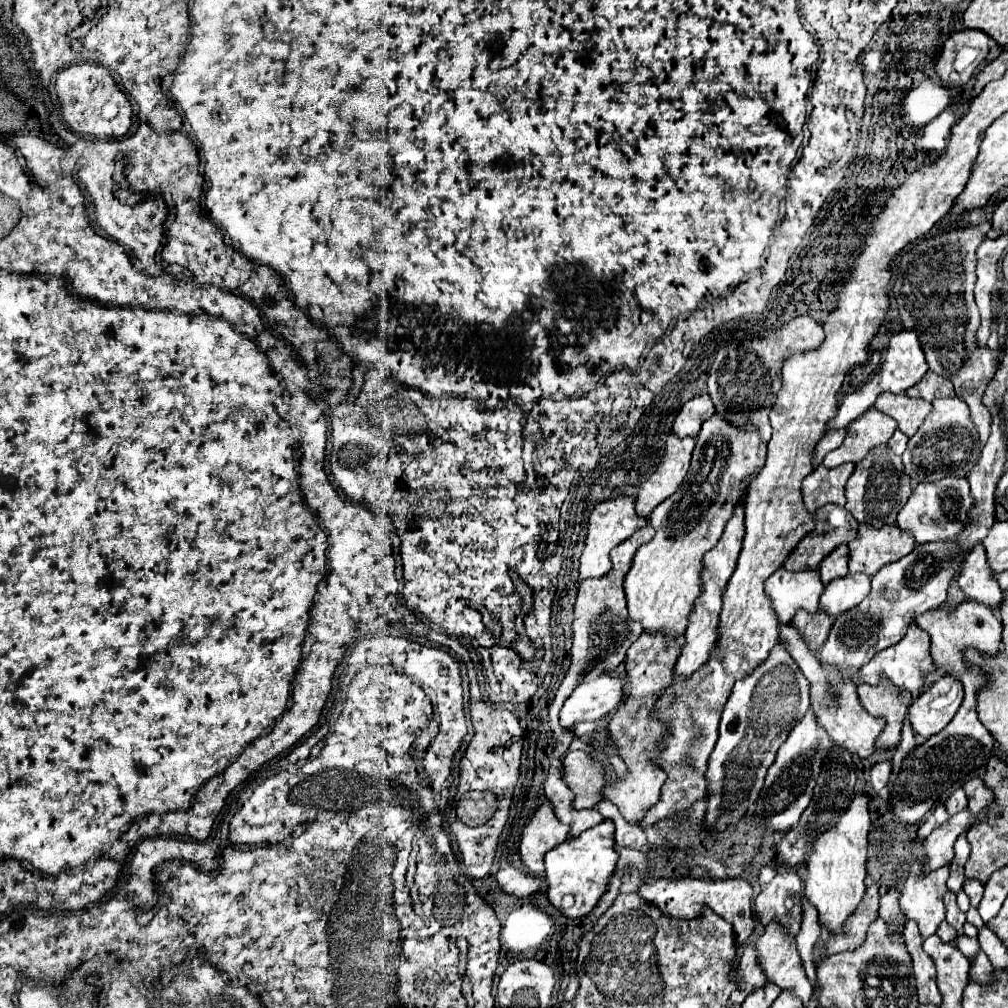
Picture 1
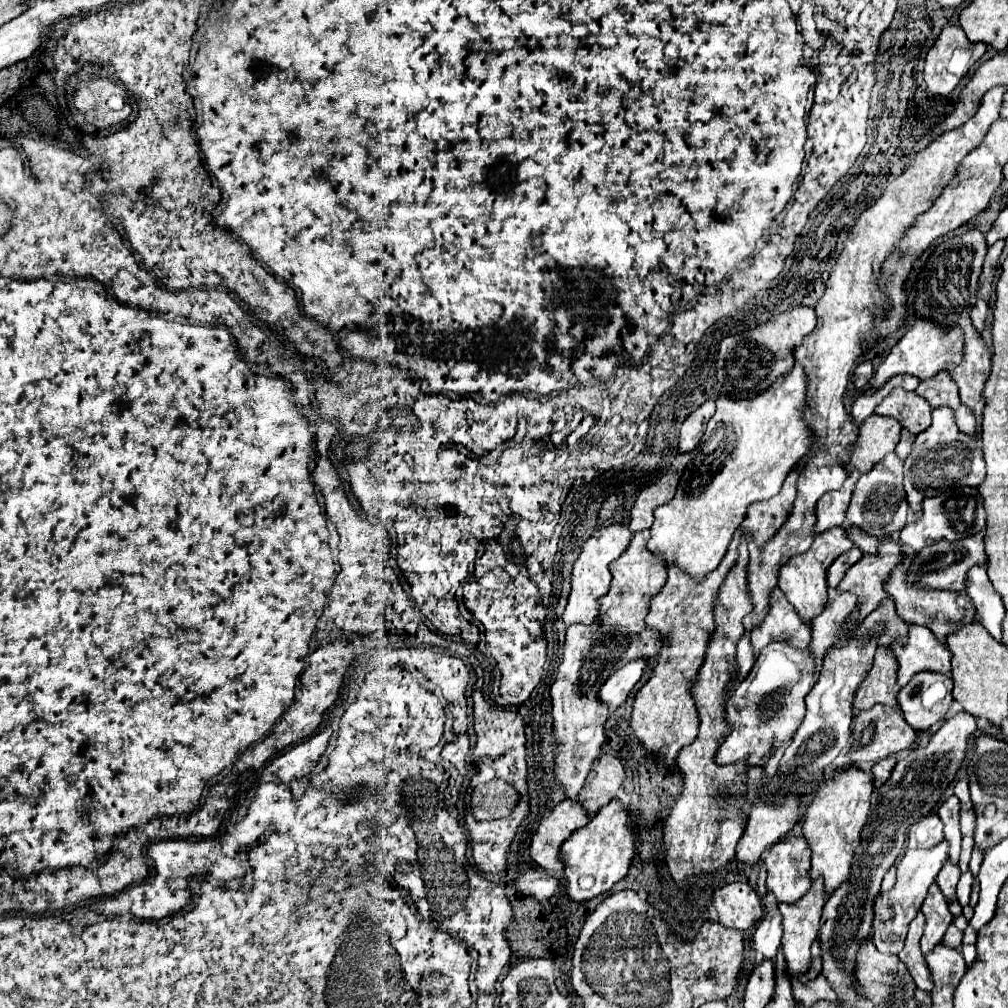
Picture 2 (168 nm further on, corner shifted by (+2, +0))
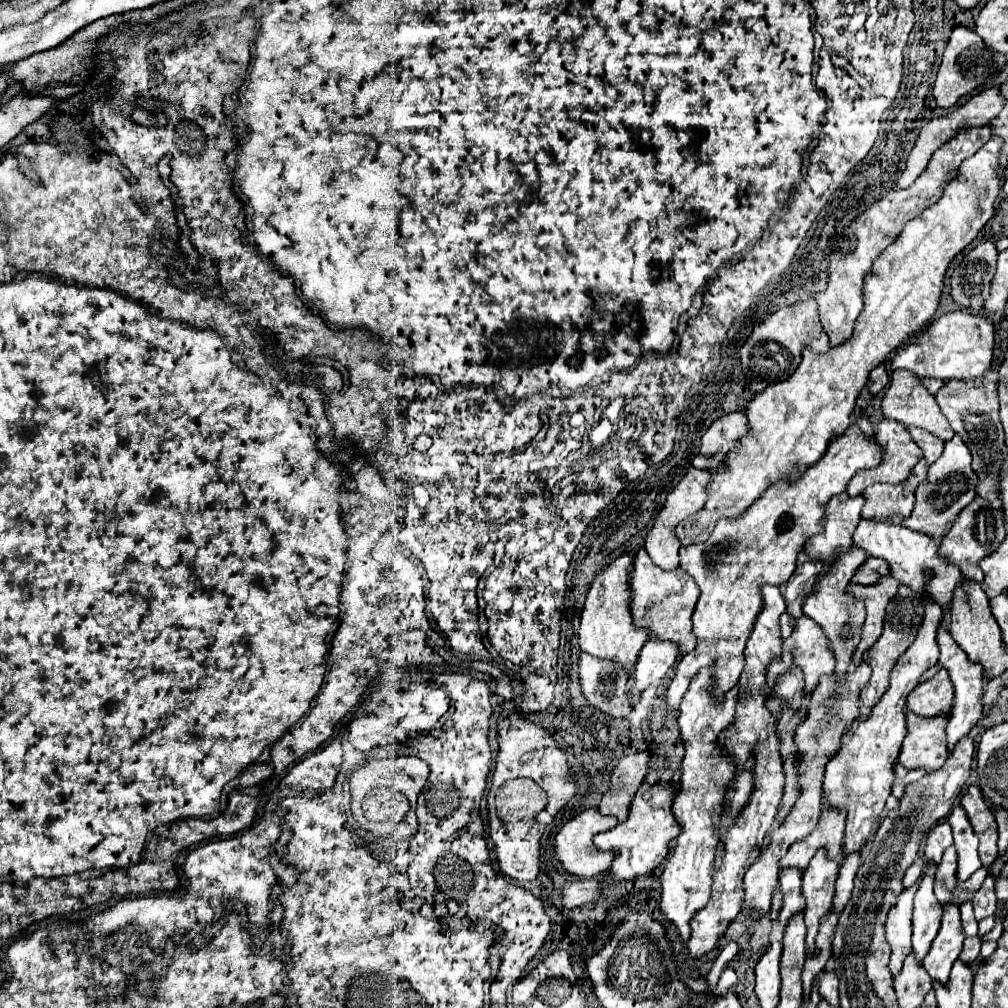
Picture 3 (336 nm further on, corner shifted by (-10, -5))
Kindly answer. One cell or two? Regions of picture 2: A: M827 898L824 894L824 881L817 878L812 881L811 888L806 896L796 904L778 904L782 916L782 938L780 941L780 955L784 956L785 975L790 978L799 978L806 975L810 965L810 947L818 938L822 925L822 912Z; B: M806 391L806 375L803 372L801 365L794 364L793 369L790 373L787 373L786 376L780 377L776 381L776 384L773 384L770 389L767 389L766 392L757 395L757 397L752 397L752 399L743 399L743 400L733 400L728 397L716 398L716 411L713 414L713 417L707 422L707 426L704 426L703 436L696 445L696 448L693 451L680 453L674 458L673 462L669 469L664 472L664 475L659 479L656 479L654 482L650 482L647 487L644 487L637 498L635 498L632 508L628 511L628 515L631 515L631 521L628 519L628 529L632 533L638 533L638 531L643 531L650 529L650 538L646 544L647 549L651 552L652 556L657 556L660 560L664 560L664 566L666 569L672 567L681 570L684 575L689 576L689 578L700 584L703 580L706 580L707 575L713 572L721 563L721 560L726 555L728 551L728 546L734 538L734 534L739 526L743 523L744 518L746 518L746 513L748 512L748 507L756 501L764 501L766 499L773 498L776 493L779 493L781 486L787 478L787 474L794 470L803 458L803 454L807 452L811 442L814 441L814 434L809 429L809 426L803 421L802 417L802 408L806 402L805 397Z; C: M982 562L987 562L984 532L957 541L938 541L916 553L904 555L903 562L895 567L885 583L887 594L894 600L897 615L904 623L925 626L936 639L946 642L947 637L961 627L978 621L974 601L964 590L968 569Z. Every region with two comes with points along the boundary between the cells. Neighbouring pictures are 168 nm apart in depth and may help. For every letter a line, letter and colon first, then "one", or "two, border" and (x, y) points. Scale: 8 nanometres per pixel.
A: one
B: two, border (690, 452), (688, 462), (679, 477), (674, 495), (653, 511), (653, 520), (650, 528)
C: two, border (913, 553), (905, 571), (905, 579), (909, 583), (927, 590), (963, 592)

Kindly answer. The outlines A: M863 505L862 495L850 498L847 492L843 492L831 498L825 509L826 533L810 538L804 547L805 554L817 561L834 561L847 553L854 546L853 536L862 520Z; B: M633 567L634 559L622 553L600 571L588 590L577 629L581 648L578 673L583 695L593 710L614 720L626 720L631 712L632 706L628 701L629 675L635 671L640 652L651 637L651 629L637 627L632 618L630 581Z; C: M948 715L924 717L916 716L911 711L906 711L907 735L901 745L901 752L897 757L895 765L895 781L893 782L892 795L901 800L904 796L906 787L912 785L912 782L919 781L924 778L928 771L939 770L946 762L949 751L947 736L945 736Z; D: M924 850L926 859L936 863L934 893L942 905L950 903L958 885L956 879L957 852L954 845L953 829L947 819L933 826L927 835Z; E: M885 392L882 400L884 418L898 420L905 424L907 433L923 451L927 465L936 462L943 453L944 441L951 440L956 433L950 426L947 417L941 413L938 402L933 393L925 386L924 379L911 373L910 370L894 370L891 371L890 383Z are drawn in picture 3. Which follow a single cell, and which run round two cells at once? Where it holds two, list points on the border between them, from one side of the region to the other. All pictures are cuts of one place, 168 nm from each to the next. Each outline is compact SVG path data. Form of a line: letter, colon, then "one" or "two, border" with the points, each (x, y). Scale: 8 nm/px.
A: one
B: two, border (581, 651), (600, 660), (609, 660), (628, 676)
C: two, border (897, 763), (911, 769), (923, 768), (928, 770)
D: two, border (953, 845), (951, 844), (942, 853), (938, 865)
E: two, border (905, 425), (919, 425), (936, 434), (943, 441)

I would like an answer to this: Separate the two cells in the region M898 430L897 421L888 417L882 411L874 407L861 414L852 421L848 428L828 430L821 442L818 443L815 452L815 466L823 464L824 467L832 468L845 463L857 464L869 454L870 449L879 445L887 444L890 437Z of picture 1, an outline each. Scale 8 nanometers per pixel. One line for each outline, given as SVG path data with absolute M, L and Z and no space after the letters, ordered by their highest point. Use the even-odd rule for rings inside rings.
M874 407L861 414L848 426L843 443L823 458L824 467L832 468L845 463L857 464L869 454L870 449L887 444L898 430L897 421Z
M839 428L835 430L828 430L824 437L821 438L821 442L818 443L815 452L815 466L822 464L823 458L827 453L838 449L843 443L846 435L848 433L848 428Z

